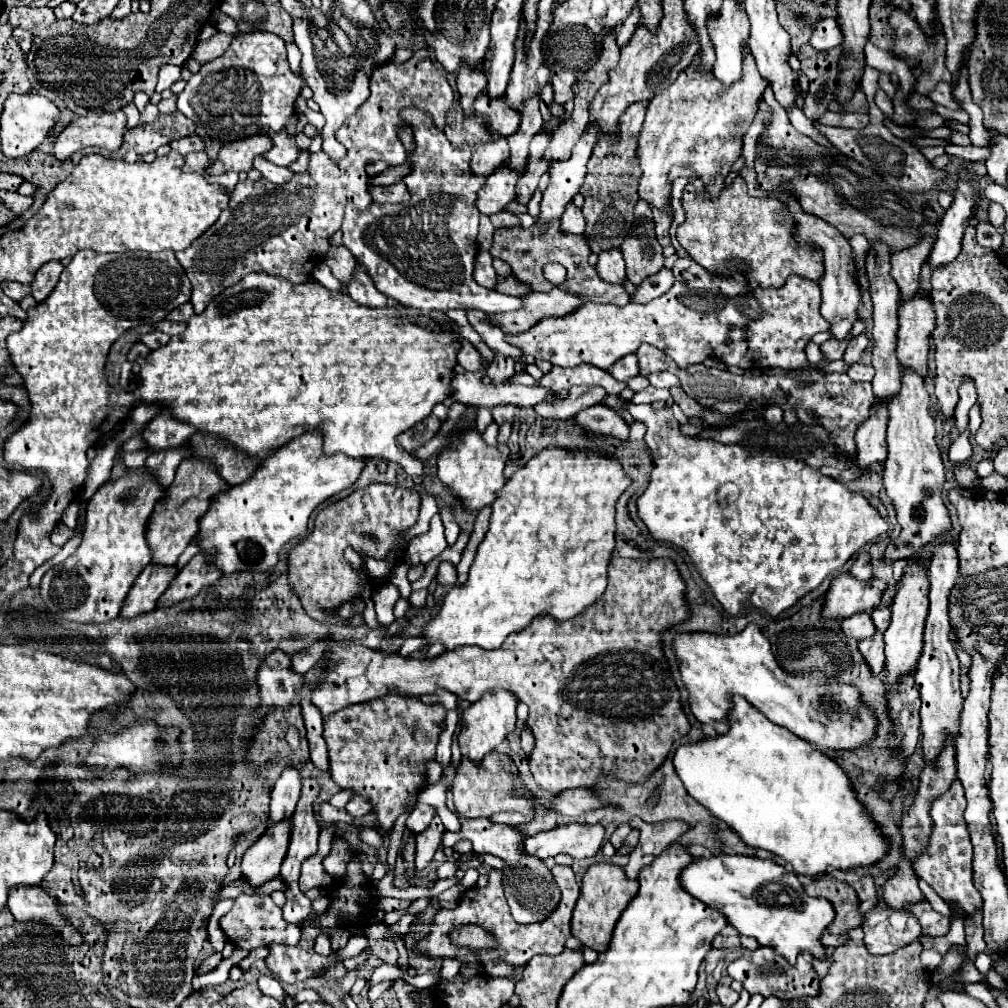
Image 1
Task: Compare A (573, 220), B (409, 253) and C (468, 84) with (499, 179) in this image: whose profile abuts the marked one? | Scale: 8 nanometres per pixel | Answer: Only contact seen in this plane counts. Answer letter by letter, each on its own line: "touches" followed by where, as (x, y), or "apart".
A: apart
B: touches (477, 195)
C: apart

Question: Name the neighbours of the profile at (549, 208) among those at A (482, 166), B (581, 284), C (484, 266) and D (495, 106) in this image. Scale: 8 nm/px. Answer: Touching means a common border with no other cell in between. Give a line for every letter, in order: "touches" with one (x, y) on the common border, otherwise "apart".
A: apart
B: touches (546, 226)
C: apart
D: apart

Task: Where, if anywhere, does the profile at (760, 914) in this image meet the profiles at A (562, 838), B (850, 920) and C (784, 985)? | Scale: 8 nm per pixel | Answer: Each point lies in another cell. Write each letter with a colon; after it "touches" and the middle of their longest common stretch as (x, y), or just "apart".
A: apart
B: touches (826, 899)
C: touches (783, 955)

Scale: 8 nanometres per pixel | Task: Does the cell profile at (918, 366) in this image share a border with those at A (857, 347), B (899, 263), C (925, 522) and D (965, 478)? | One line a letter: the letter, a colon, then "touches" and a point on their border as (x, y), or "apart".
A: apart
B: touches (911, 299)
C: touches (914, 373)
D: apart

